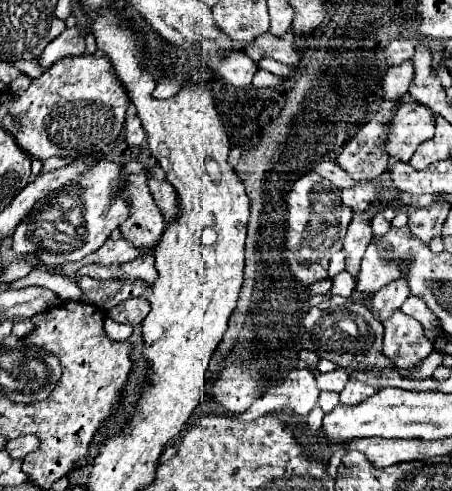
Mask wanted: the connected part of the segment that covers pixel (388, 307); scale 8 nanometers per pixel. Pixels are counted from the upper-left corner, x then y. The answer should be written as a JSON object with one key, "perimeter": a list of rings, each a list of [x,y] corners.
{"perimeter":[[[400,275],[396,281],[388,283],[384,289],[374,293],[374,299],[372,299],[374,309],[372,309],[372,313],[376,315],[378,321],[382,321],[384,317],[390,317],[392,311],[396,311],[406,301],[408,295],[410,295],[408,281]]]}

